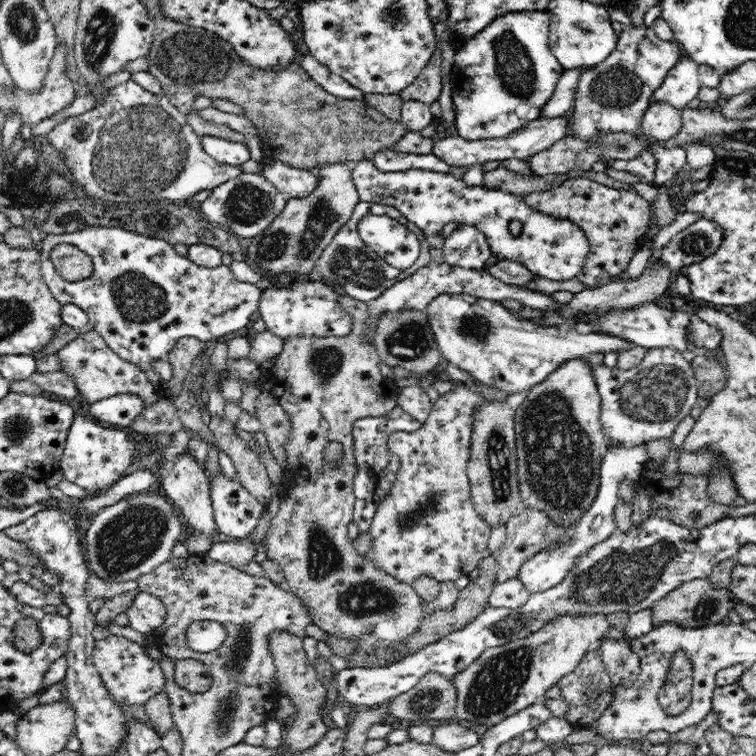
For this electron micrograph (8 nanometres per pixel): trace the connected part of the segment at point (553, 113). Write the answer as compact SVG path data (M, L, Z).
M585 68L565 70L556 86L554 95L548 100L545 108L542 108L540 117L549 119L571 114L574 96L577 92L576 83L579 82L585 70Z

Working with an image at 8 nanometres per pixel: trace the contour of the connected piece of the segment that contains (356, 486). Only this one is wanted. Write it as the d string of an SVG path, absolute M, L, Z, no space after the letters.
M397 404L386 416L366 417L356 420L352 428L354 437L354 457L358 470L354 474L353 489L356 495L353 522L360 534L369 533L372 520L384 497L388 496L399 467L399 459L392 451L385 450L385 443L393 432L414 432L423 425Z

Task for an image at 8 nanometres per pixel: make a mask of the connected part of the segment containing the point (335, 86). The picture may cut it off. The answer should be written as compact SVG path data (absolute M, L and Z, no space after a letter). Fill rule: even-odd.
M304 54L298 63L326 93L339 97L341 100L364 100L364 93L354 88L344 78L330 72L327 67L319 64L310 54Z

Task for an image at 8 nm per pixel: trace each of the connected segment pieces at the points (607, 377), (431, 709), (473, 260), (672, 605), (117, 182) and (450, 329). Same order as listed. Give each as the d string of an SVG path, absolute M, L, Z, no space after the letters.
M672 347L647 349L638 366L630 370L592 366L600 393L600 423L608 446L636 446L657 438L669 438L689 415L697 396L697 380L690 362Z
M428 672L408 692L393 698L388 711L398 720L425 724L427 720L454 718L456 705L455 684L438 672Z
M467 224L458 225L456 230L453 230L450 235L445 238L443 254L446 263L450 263L455 267L474 270L484 270L486 260L492 256L485 234L479 228Z
M709 578L696 579L688 583L683 583L679 588L672 590L664 599L653 604L652 628L668 621L679 624L684 628L702 628L718 624L728 613L735 608L738 599L729 590L713 588Z
M131 79L116 85L110 96L93 110L66 118L54 126L46 135L46 142L64 154L66 168L77 188L84 188L86 194L112 202L144 202L158 198L188 200L201 190L210 192L215 186L243 173L240 166L218 163L204 152L199 134L187 123L186 115L181 114L167 97L144 91Z
M470 294L436 296L424 312L441 356L453 366L470 373L475 381L501 390L507 396L527 393L567 360L586 359L594 352L622 352L634 346L619 336L599 332L580 334L576 329L560 329L521 320L501 303Z

